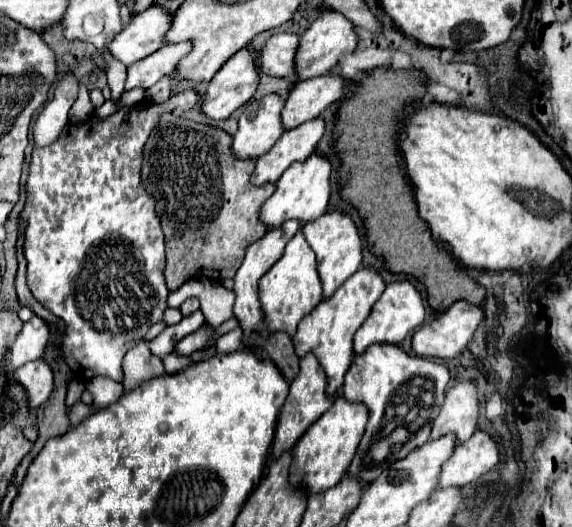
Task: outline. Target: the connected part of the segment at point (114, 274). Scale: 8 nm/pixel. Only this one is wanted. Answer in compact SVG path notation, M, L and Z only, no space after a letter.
M185 90L185 92L177 92L173 94L165 104L137 104L131 108L121 108L119 112L111 114L105 120L97 120L97 118L89 118L85 124L67 124L61 138L57 142L53 142L47 148L35 148L33 150L33 160L29 166L29 178L27 178L27 202L25 208L21 212L21 218L25 222L25 258L27 258L27 286L33 294L33 298L45 306L51 314L55 314L57 318L61 318L65 322L65 336L61 340L61 352L63 358L67 362L67 366L73 370L75 376L83 378L83 380L91 380L95 376L109 376L115 382L123 380L123 368L121 368L121 360L125 356L125 352L129 348L133 348L135 344L139 344L147 330L159 322L163 318L163 312L167 308L165 300L167 300L167 286L165 286L165 278L163 278L163 268L165 268L165 240L163 240L163 230L159 224L159 218L155 214L155 206L153 206L153 198L145 192L145 188L141 186L141 162L143 162L143 144L147 142L151 130L157 126L157 120L161 114L165 112L181 112L181 110L189 110L199 102L199 94L195 94L193 90Z

